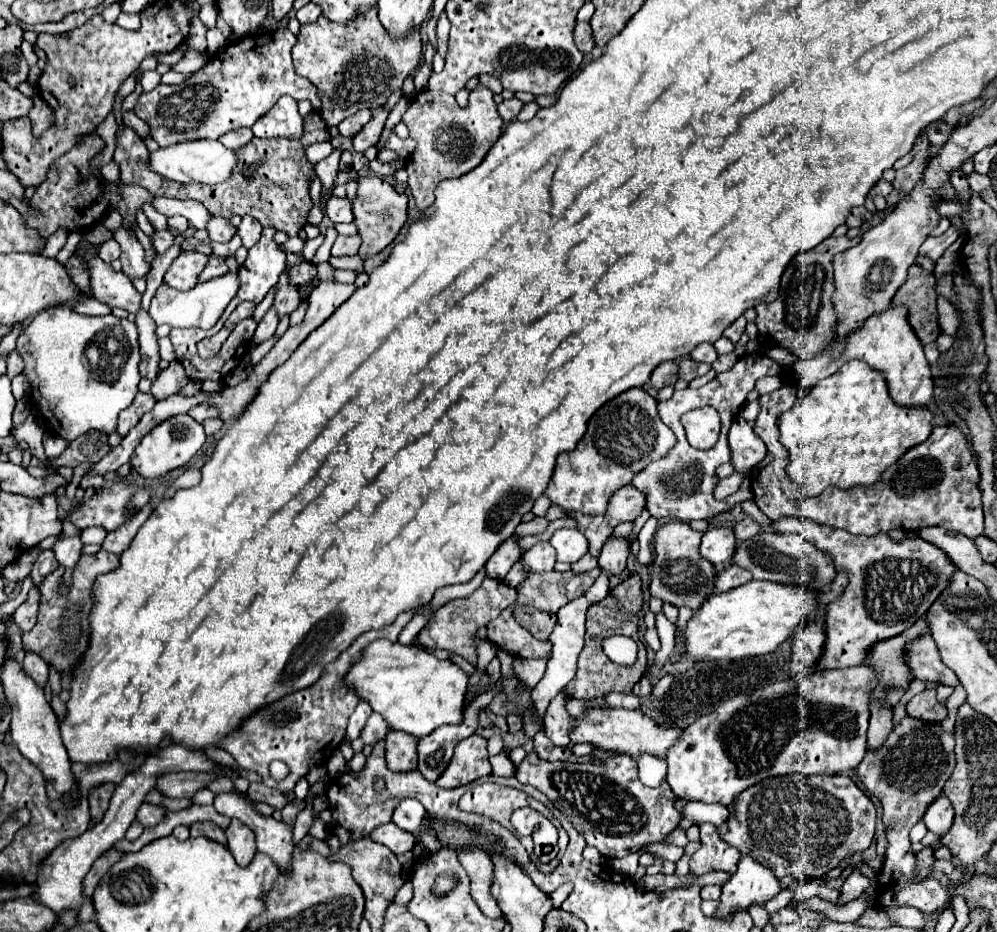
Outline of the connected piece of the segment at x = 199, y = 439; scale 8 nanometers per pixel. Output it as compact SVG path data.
M188 413L170 417L170 421L162 421L160 427L152 429L140 441L140 445L136 447L136 451L132 455L132 469L138 471L146 479L154 479L154 477L166 475L168 471L186 465L196 455L196 451L204 445L204 439L206 439L206 435L204 435L202 425L196 423Z

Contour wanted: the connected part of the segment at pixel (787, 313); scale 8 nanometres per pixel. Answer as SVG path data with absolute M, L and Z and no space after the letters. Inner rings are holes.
M828 237L810 251L798 253L786 267L780 283L780 295L774 303L760 303L756 307L756 325L760 341L766 347L782 347L800 357L816 357L836 339L836 309L832 303L836 283L832 257L860 243L860 237Z

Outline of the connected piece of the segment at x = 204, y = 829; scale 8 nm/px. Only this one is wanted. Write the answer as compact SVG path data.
M204 821L204 823L194 823L190 827L190 837L208 837L212 841L218 841L218 843L226 843L226 835L224 835L224 829L220 829L216 823L212 821Z

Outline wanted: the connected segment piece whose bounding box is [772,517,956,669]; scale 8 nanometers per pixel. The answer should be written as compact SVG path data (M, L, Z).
M780 517L772 521L772 529L778 533L800 533L834 559L836 571L848 575L850 583L846 591L826 609L828 635L820 669L860 665L872 643L896 637L912 627L914 621L940 597L956 573L956 565L948 561L948 555L920 537L894 541L888 533L872 537L852 535L844 529L798 517Z

